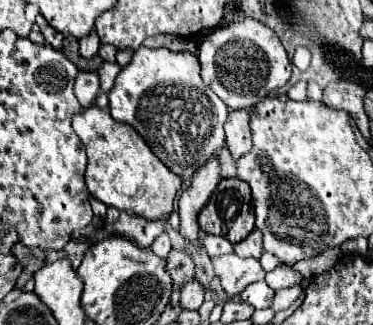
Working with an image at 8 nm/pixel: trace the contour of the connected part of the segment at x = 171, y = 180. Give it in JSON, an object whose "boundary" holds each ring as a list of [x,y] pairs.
{"boundary":[[[92,105],[72,119],[72,127],[84,143],[88,165],[86,165],[86,187],[90,195],[102,201],[106,207],[140,215],[148,221],[162,221],[174,209],[174,197],[180,191],[180,177],[172,173],[140,139],[136,129],[126,123],[114,121],[108,109]]]}

